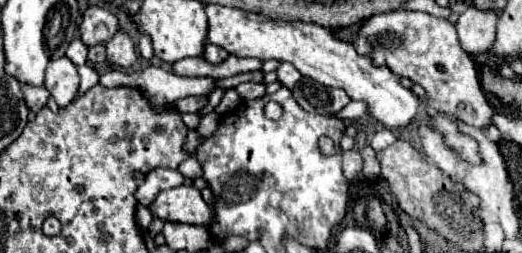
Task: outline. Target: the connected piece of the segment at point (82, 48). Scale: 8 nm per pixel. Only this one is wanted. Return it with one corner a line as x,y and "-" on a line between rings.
80,38
72,40
70,46
66,48
66,56
68,56
76,66
86,64
86,54
88,54
88,48
86,48
86,44
84,44

